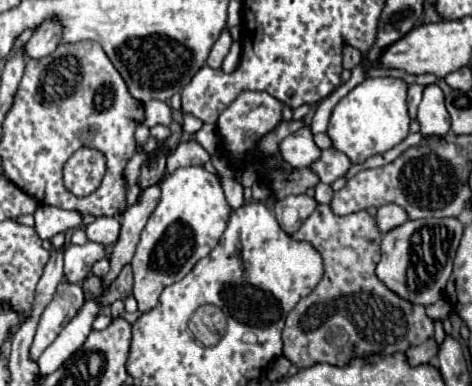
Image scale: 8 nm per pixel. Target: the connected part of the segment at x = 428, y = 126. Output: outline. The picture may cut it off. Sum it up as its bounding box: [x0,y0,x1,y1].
[417,85,449,139]

